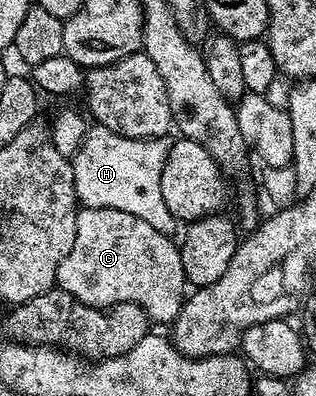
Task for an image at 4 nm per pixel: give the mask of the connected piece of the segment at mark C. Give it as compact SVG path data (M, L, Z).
M82 207L78 212L76 241L72 245L72 253L68 253L64 261L60 261L57 286L72 293L76 301L89 307L105 309L115 307L118 303L138 305L140 309L144 309L144 313L154 325L173 324L188 295L182 252L179 244L171 236L160 233L160 229L152 229L148 221L140 221L140 217L132 217L132 213L95 207Z

